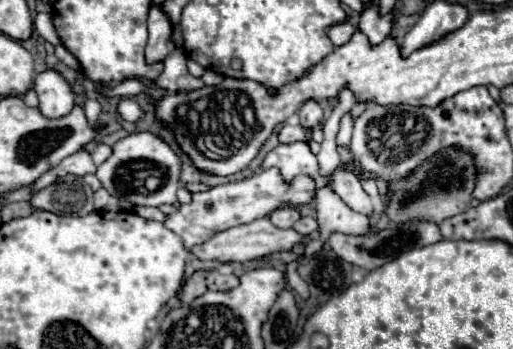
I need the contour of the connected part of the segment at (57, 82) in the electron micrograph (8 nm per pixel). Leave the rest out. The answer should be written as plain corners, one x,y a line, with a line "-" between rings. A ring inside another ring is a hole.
45,69
35,77
33,89
39,95
39,111
45,117
57,119
67,115
75,105
75,93
65,77
55,69

